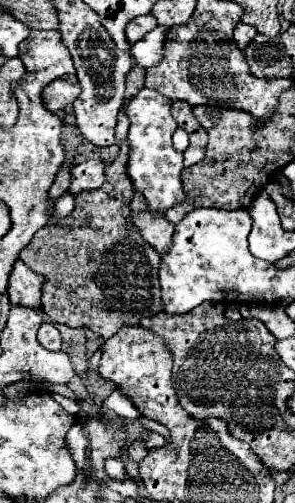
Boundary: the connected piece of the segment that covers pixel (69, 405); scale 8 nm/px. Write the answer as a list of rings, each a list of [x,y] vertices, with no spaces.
[[[50,392],[50,396],[54,398],[54,400],[58,400],[58,404],[66,410],[66,412],[70,412],[72,416],[76,416],[78,412],[80,412],[80,406],[78,406],[78,402],[74,402],[74,400],[70,400],[70,398],[66,398],[66,396],[62,396],[62,394],[56,394],[56,392]]]

